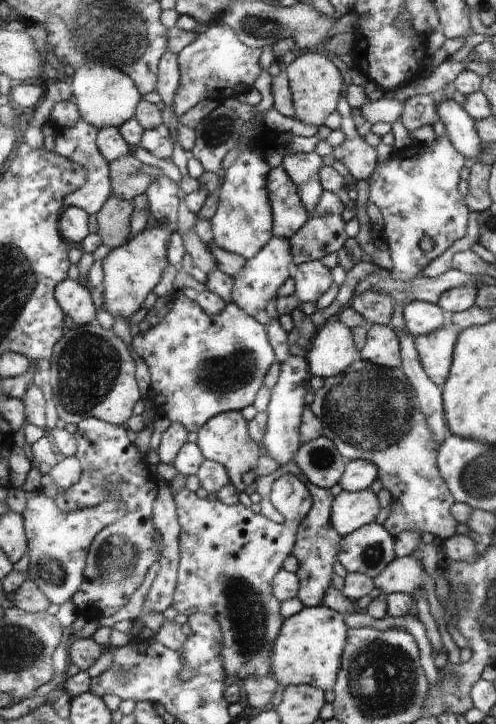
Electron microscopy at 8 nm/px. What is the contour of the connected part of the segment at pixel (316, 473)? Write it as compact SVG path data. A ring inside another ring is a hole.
M323 435L303 442L294 461L309 482L323 489L339 484L348 462L335 443Z

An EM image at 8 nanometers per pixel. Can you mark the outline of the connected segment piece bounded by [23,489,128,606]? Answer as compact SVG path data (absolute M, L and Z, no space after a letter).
M36 489L31 494L28 502L28 508L24 512L27 526L27 535L29 540L29 554L31 556L30 567L28 573L38 583L38 586L50 597L50 600L58 606L66 602L70 602L79 593L80 588L86 582L86 566L88 566L88 546L94 540L94 536L108 526L110 522L116 522L120 516L124 516L128 512L124 502L116 502L116 500L104 502L102 505L88 507L84 509L62 510L58 506L57 498L49 498Z

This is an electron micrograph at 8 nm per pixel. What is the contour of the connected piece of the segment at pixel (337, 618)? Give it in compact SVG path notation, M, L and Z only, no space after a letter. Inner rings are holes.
M322 604L315 607L304 607L300 612L287 619L288 622L283 622L284 630L280 630L280 642L276 642L276 658L272 658L272 666L276 666L276 674L271 674L274 680L285 688L287 686L310 685L322 690L333 690L340 670L344 646L348 640L350 625L346 618L339 611Z

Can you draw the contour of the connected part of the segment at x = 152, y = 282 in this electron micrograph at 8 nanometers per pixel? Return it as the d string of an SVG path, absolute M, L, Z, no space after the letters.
M160 225L145 228L136 234L136 238L112 249L103 259L103 308L114 318L120 316L120 318L128 320L133 337L140 333L138 323L135 321L136 314L146 304L152 288L162 280L162 274L168 266L166 250L168 250L168 240L172 233L170 228Z

